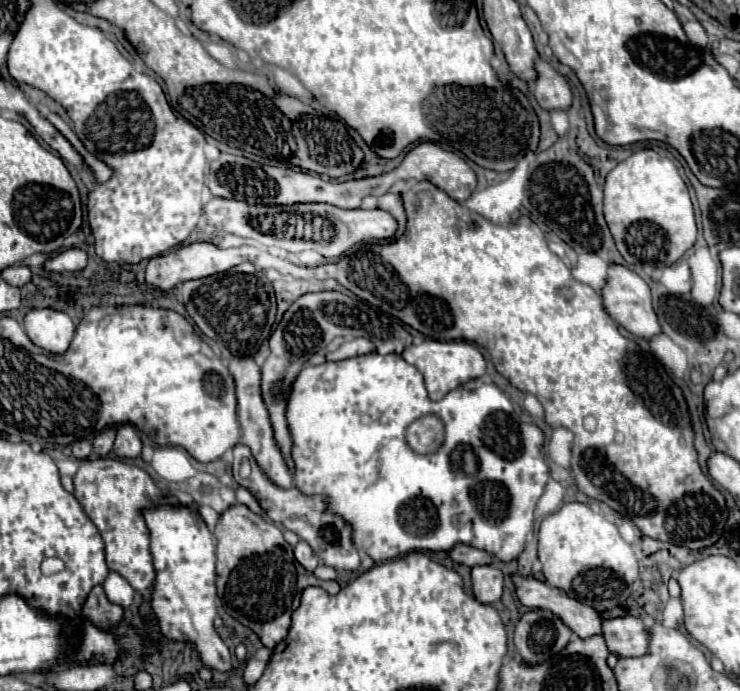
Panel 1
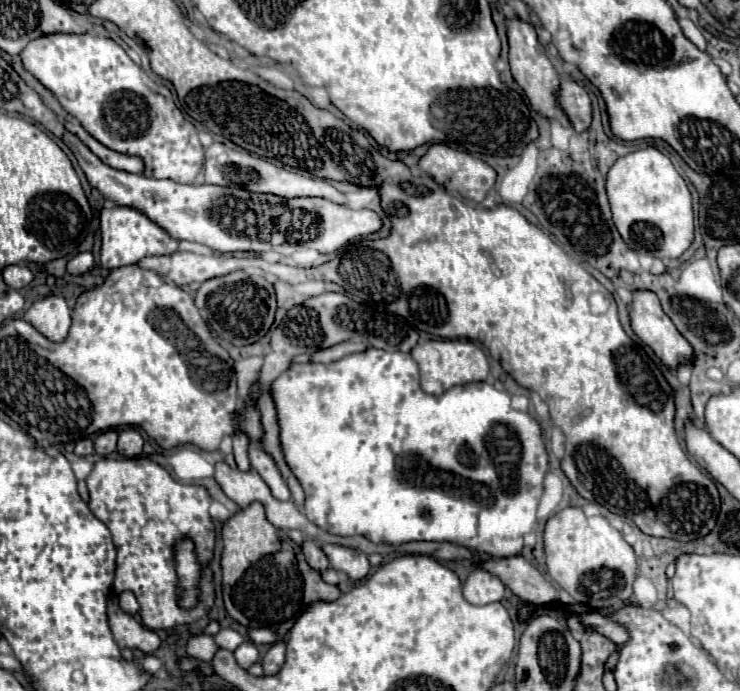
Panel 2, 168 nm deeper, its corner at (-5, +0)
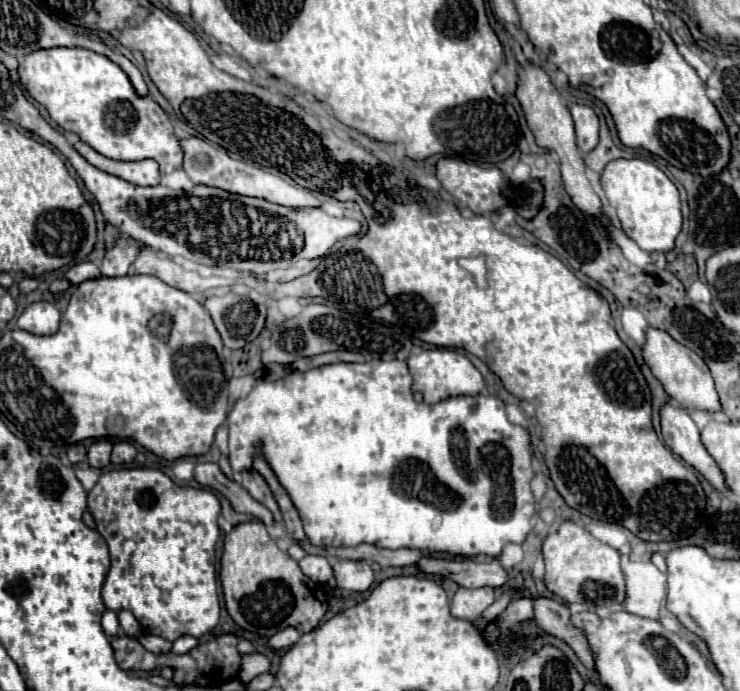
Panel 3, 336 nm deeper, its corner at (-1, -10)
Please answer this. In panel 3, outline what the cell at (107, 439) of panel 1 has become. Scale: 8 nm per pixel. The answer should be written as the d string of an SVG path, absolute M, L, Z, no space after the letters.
M97 440L87 450L87 460L93 468L107 468L111 458L111 442L109 440Z

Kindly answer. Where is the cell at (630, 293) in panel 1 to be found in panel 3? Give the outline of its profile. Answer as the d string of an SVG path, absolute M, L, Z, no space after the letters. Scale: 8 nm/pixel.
M651 328L647 332L647 346L643 348L643 358L651 368L653 376L663 384L665 392L681 406L685 406L689 412L695 412L695 410L703 410L711 414L721 412L721 402L713 384L711 372L707 364L693 350L687 350L687 346L675 342L669 334L663 334L663 330Z

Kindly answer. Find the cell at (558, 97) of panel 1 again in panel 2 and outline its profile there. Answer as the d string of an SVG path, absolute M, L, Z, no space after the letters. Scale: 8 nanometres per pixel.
M571 78L561 80L561 86L557 90L557 102L577 132L583 132L589 128L591 100L579 84L575 84Z

